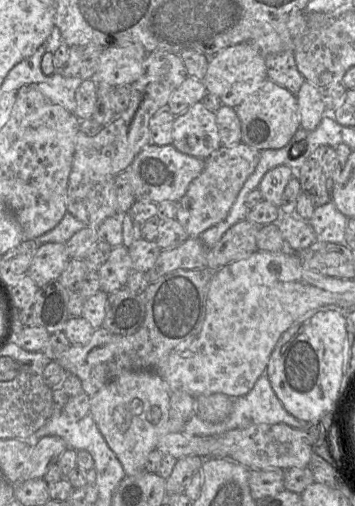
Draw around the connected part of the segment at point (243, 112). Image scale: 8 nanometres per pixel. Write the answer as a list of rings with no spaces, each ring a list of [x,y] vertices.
[[[269,79],[236,108],[236,113],[240,120],[242,143],[258,151],[283,148],[300,129],[296,96]]]

